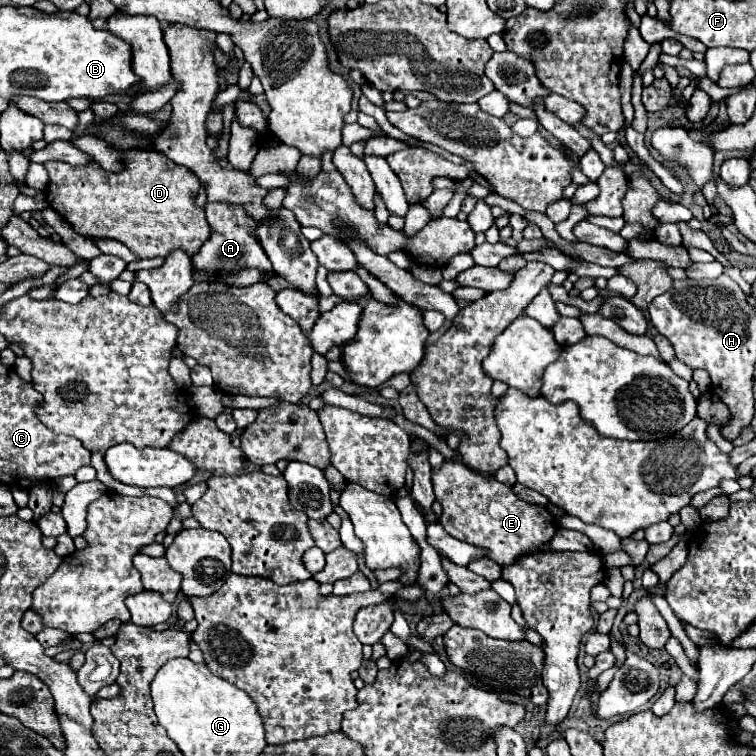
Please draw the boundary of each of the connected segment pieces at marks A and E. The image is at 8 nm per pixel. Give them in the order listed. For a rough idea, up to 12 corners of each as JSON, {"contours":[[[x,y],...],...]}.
{"contours":[[[207,202],[213,236],[193,268],[271,272],[241,206]],[[461,462],[431,468],[439,522],[501,568],[559,528]]]}

